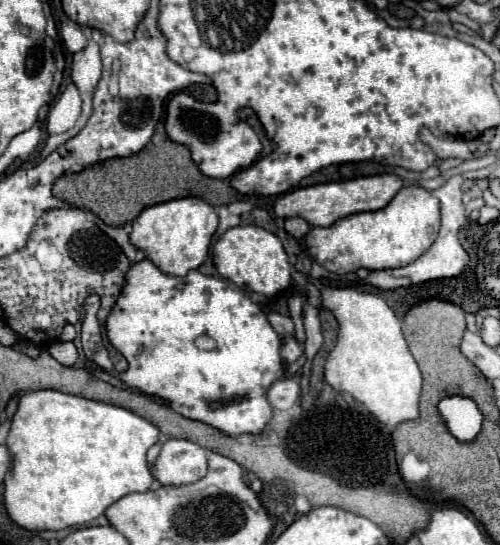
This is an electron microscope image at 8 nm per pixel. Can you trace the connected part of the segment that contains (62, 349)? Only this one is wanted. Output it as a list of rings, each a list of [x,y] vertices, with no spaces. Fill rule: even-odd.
[[[65,342],[65,344],[55,344],[55,346],[51,346],[49,348],[49,352],[51,352],[51,356],[53,358],[57,358],[63,366],[75,366],[75,362],[77,362],[77,348],[75,348],[75,344],[73,342]]]

